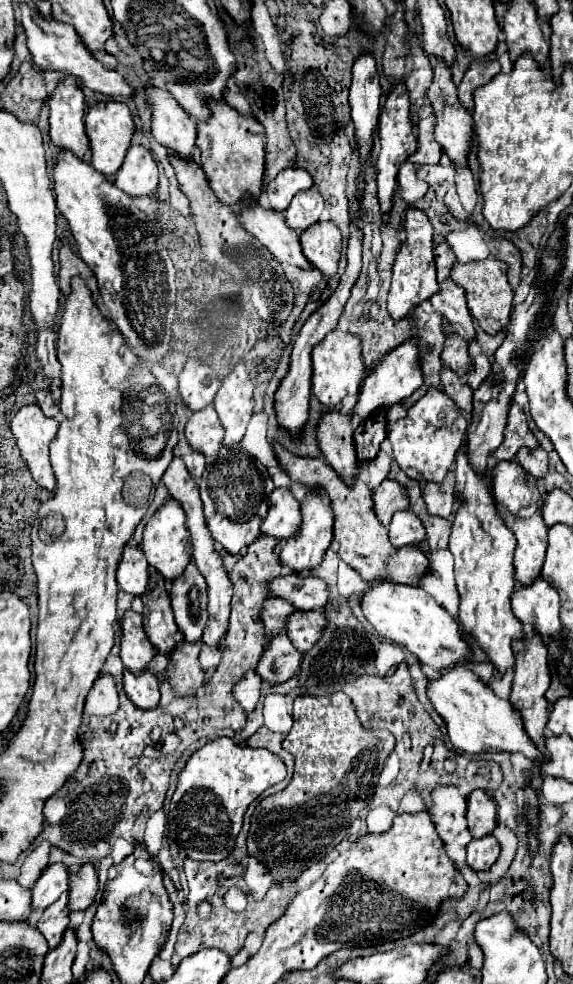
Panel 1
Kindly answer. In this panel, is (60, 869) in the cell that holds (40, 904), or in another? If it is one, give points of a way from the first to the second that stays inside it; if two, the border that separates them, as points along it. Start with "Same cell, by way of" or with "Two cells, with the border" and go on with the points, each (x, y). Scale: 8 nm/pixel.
Same cell, by way of (38, 894)

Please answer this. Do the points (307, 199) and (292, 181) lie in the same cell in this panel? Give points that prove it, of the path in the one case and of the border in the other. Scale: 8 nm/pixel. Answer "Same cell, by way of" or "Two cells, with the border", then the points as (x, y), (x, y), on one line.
Two cells, with the border (283, 214), (297, 192), (314, 187)

